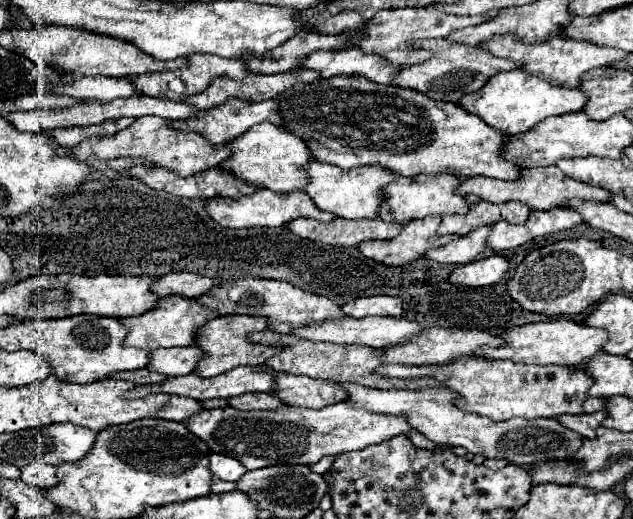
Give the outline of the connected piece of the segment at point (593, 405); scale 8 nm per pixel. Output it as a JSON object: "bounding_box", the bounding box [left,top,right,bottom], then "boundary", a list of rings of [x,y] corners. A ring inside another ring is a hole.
{"bounding_box":[583,397,606,414],"boundary":[[[588,397],[583,403],[583,413],[591,414],[597,411],[601,411],[606,407],[606,398],[604,397]]]}

